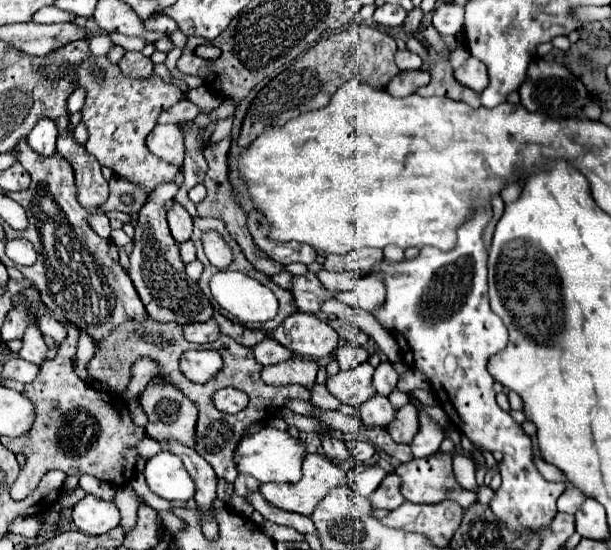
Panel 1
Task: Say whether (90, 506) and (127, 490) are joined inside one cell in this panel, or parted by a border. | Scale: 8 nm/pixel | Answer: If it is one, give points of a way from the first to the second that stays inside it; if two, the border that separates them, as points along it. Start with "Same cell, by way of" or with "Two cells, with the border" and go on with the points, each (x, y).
Two cells, with the border (113, 501), (116, 504), (116, 507), (119, 509), (122, 517), (120, 525)

